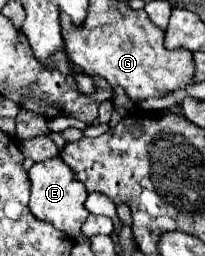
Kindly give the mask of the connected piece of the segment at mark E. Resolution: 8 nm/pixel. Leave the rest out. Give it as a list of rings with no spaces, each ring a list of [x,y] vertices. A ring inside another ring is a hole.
[[[60,158],[36,162],[28,170],[28,180],[32,182],[30,184],[30,202],[28,202],[30,212],[38,220],[52,224],[60,232],[66,232],[70,238],[78,238],[80,226],[84,224],[84,220],[88,216],[88,210],[84,208],[84,200],[88,198],[88,192],[86,192],[86,188],[82,188],[82,184],[78,184],[78,180],[74,180],[74,172],[70,172],[70,166],[66,166]]]

